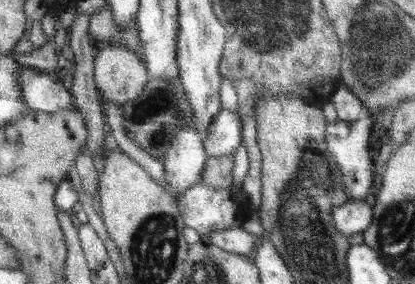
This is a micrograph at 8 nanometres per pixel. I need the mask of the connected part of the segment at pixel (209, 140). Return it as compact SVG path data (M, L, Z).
M222 109L216 120L212 120L212 128L208 128L205 137L202 138L204 152L209 157L232 155L243 140L243 123L237 112Z

